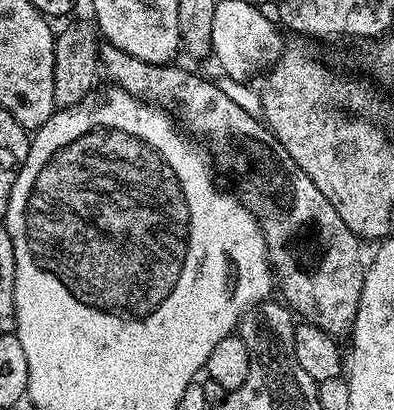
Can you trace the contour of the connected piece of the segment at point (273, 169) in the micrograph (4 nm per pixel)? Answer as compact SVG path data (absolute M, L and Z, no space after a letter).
M104 42L99 48L99 62L106 78L108 75L111 78L108 80L114 86L129 92L135 99L144 100L166 111L192 140L204 139L211 150L210 158L216 164L219 162L225 170L231 171L232 177L235 178L234 190L259 222L259 228L265 237L267 259L271 263L277 291L278 294L280 291L284 295L282 298L286 306L306 322L325 329L325 333L336 337L350 336L351 329L355 326L357 305L361 301L363 288L365 255L363 259L363 251L359 248L361 240L347 228L345 221L341 221L341 213L333 209L325 193L321 193L321 189L317 189L317 185L309 181L305 169L301 169L301 165L297 165L293 157L289 157L285 145L277 141L274 132L265 126L260 118L250 116L232 98L221 93L216 82L202 79L201 76L194 75L183 67L137 61L137 57L129 57L129 53L117 49L108 42Z

